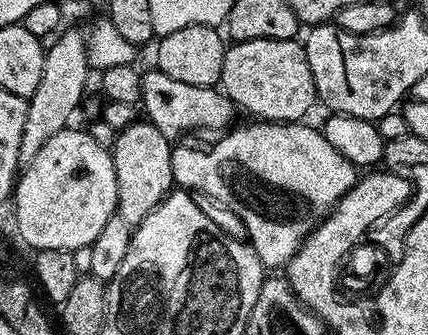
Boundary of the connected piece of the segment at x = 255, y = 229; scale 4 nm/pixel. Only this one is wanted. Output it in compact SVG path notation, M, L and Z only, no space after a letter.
M258 119L250 124L254 125L239 124L229 130L228 136L234 141L229 141L226 135L219 136L222 138L215 143L211 153L206 149L193 149L190 145L175 144L170 151L172 175L175 186L193 191L195 194L207 193L208 196L215 197L224 208L231 209L242 220L248 244L254 248L263 266L267 270L278 271L289 265L306 236L331 216L342 196L358 182L360 173L348 159L335 156L333 152L326 151L323 157L309 157L308 154L301 153L296 146L285 145L282 142L314 141L317 137L319 140L319 130L317 133L312 126L306 125L307 123L271 123Z

